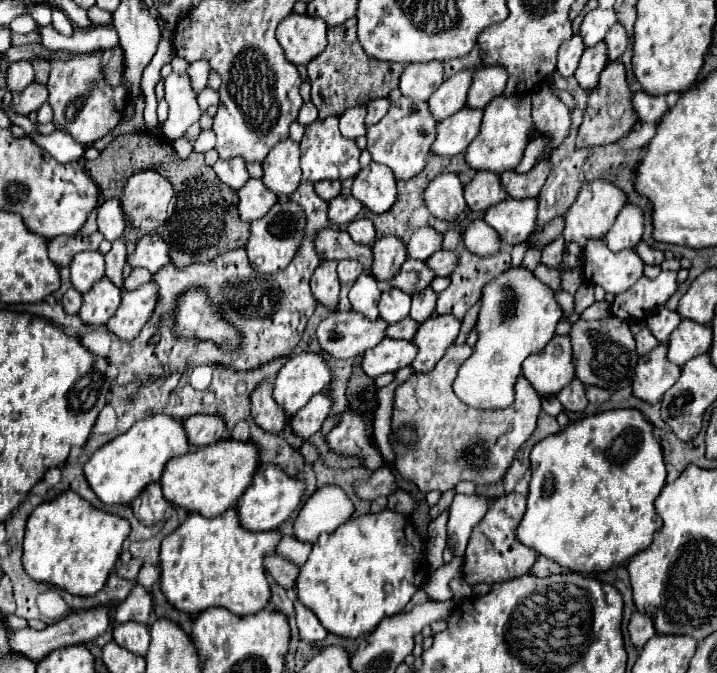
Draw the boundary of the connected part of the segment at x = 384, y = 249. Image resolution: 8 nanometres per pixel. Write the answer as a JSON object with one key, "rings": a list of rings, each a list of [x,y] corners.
{"rings":[[[384,236],[372,244],[372,250],[374,250],[374,268],[372,268],[374,278],[392,282],[392,276],[400,272],[404,260],[408,258],[404,242],[398,236]]]}

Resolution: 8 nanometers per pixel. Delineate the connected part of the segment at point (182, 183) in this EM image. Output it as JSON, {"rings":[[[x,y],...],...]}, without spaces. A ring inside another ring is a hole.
{"rings":[[[148,130],[116,136],[94,162],[84,162],[84,170],[96,182],[104,198],[116,198],[116,186],[126,182],[126,174],[136,174],[138,170],[154,170],[170,180],[176,192],[176,208],[158,234],[168,242],[170,256],[176,266],[210,262],[228,250],[246,246],[248,242],[250,224],[238,220],[236,190],[218,180],[214,170],[204,164],[202,154],[192,152],[188,158],[180,158],[170,140],[154,136]],[[104,174],[108,178],[116,178],[116,184],[104,184]]]}

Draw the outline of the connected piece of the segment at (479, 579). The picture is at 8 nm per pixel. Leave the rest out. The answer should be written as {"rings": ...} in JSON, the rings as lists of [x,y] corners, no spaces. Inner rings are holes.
{"rings":[[[504,494],[500,498],[494,498],[490,504],[490,510],[486,516],[476,524],[470,544],[464,554],[464,568],[462,576],[464,580],[474,586],[474,584],[494,584],[500,580],[516,578],[526,572],[530,572],[534,560],[536,560],[536,550],[520,544],[516,540],[516,528],[526,512],[526,498],[518,494]]]}

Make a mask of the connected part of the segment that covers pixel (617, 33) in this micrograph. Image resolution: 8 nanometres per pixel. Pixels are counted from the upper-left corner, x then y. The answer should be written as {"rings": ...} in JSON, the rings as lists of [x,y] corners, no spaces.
{"rings":[[[616,24],[616,26],[606,34],[604,42],[608,44],[608,58],[610,58],[610,60],[618,60],[618,58],[624,54],[624,50],[628,48],[628,44],[630,44],[628,34],[626,34],[626,30],[624,30],[622,24]]]}

